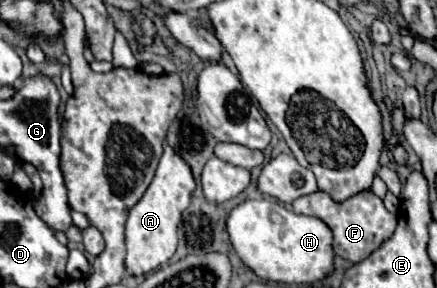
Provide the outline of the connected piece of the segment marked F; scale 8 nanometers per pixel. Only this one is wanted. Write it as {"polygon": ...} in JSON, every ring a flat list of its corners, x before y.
{"polygon":[[316,191,316,193,296,199,292,203,292,209,300,215,310,215,310,217,322,219,334,235,334,243,332,243,334,253,350,263,360,263,372,251,376,251,384,241,388,241,392,237,392,233,396,231,396,223,398,223,396,215,388,213,382,199,376,197,372,191,362,191,344,203,334,203,328,197,328,193]]}

